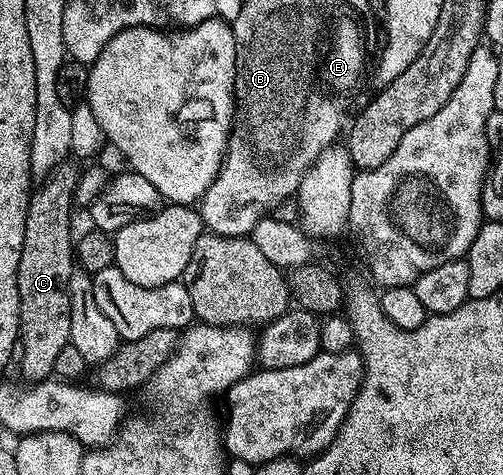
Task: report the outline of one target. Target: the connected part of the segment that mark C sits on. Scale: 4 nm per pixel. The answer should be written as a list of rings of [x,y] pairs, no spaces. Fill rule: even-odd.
[[[74,160],[56,164],[52,172],[33,187],[24,224],[24,248],[18,265],[18,328],[20,331],[20,358],[22,374],[26,380],[46,380],[56,368],[58,353],[70,345],[72,308],[70,307],[70,281],[76,268],[76,241],[69,227],[69,214],[76,207],[75,194],[83,176],[83,167]]]

